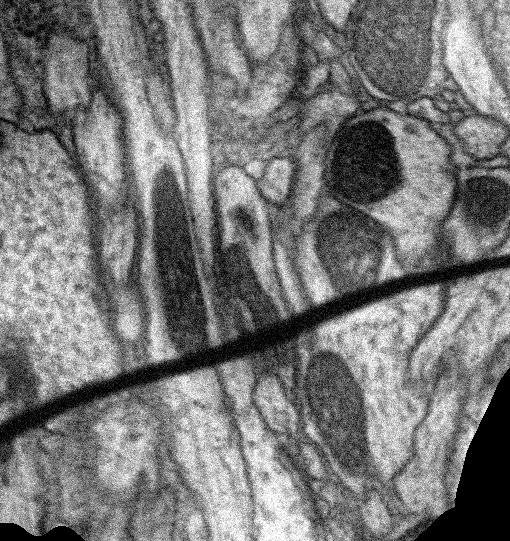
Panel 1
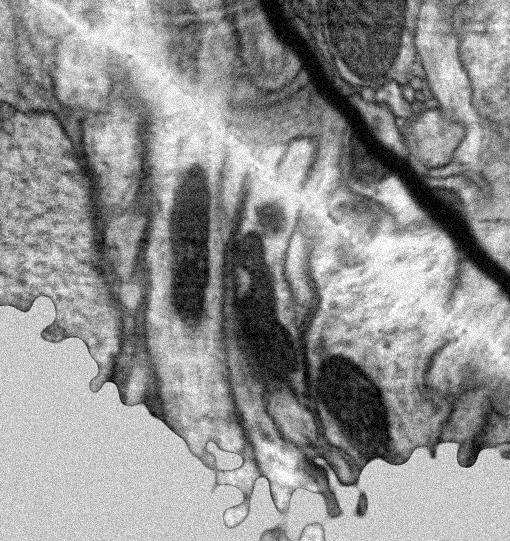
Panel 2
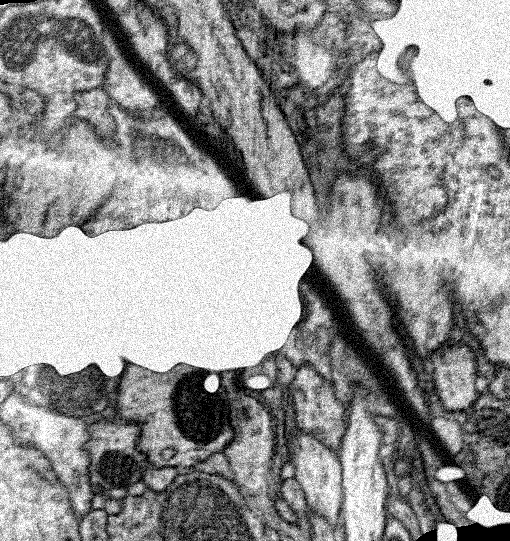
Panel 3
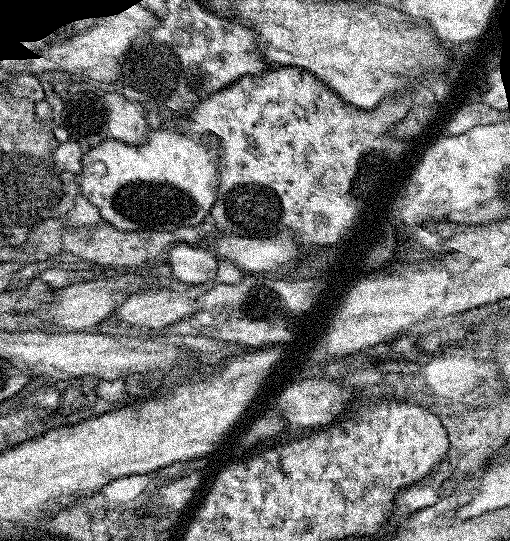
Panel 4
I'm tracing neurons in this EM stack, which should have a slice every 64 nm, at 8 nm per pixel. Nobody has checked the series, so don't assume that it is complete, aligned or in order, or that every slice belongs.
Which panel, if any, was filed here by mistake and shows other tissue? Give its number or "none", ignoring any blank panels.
none

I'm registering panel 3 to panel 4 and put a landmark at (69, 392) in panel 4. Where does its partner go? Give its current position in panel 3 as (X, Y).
(396, 472)

